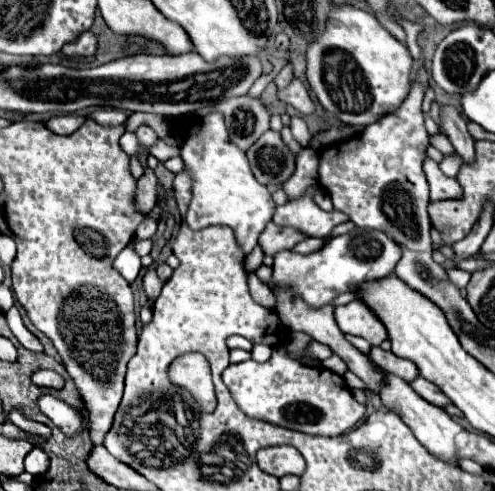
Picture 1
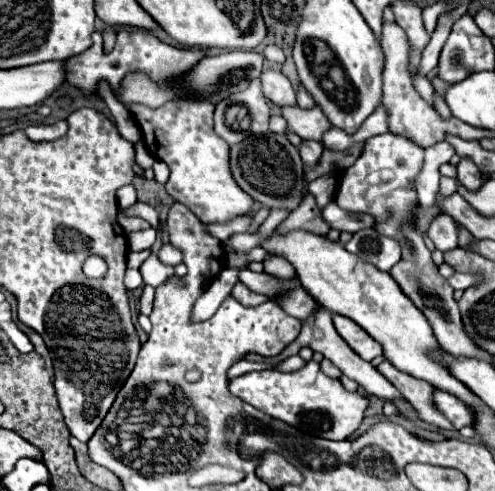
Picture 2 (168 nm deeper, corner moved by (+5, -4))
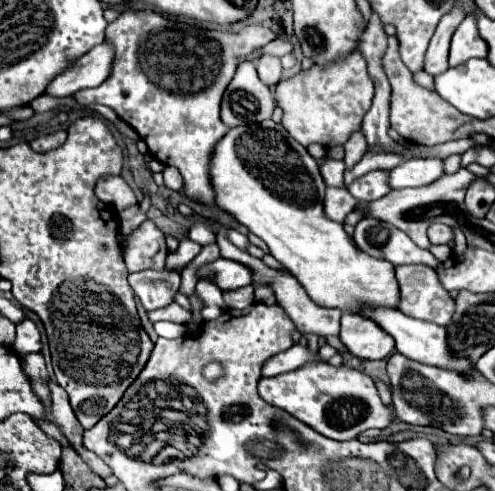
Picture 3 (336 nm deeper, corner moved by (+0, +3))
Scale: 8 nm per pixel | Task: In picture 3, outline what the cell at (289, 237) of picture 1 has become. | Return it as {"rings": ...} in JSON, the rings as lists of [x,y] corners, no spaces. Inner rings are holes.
{"rings":[[[326,187],[326,197],[324,197],[324,213],[332,221],[342,223],[344,217],[356,207],[356,199],[340,187]]]}

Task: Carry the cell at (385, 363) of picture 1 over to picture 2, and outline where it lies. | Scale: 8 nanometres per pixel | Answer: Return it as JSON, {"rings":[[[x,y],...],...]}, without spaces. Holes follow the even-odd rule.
{"rings":[[[383,360],[377,370],[401,392],[403,400],[411,404],[411,408],[417,412],[419,420],[427,422],[427,424],[433,424],[437,428],[443,428],[443,430],[455,430],[451,426],[451,422],[435,408],[435,402],[433,402],[433,392],[435,388],[425,382],[425,380],[417,380],[401,370],[397,370],[389,360]]]}

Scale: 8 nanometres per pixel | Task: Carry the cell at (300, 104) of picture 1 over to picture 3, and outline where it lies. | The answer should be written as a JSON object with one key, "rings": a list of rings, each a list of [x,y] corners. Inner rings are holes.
{"rings":[[[264,55],[262,59],[258,59],[258,75],[262,79],[264,85],[268,87],[276,87],[282,79],[282,65],[280,65],[280,59],[278,57],[272,57],[272,55]]]}

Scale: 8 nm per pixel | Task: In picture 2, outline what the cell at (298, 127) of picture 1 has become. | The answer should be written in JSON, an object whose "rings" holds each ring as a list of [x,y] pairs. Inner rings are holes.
{"rings":[[[305,140],[301,142],[299,146],[299,152],[301,152],[301,158],[305,162],[305,166],[309,168],[315,168],[319,164],[319,158],[321,158],[321,152],[323,152],[323,146],[319,142],[311,142],[311,140]]]}

